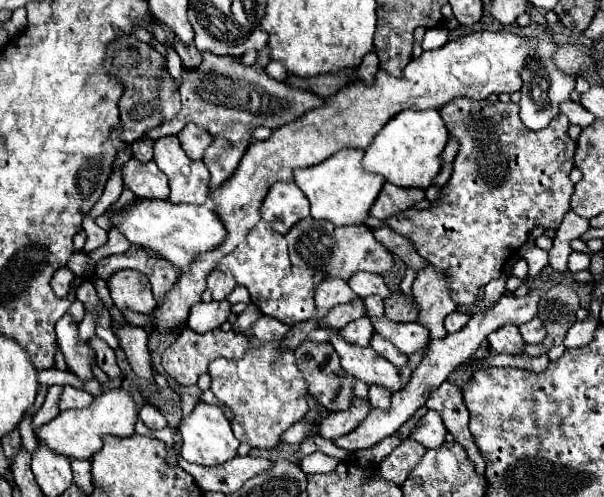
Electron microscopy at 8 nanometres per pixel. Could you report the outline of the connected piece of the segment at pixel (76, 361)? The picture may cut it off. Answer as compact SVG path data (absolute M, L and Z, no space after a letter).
M63 315L57 321L57 343L61 353L65 355L67 369L75 373L81 381L93 381L93 365L97 363L95 351L87 345L87 341L79 339L77 323L71 315Z

